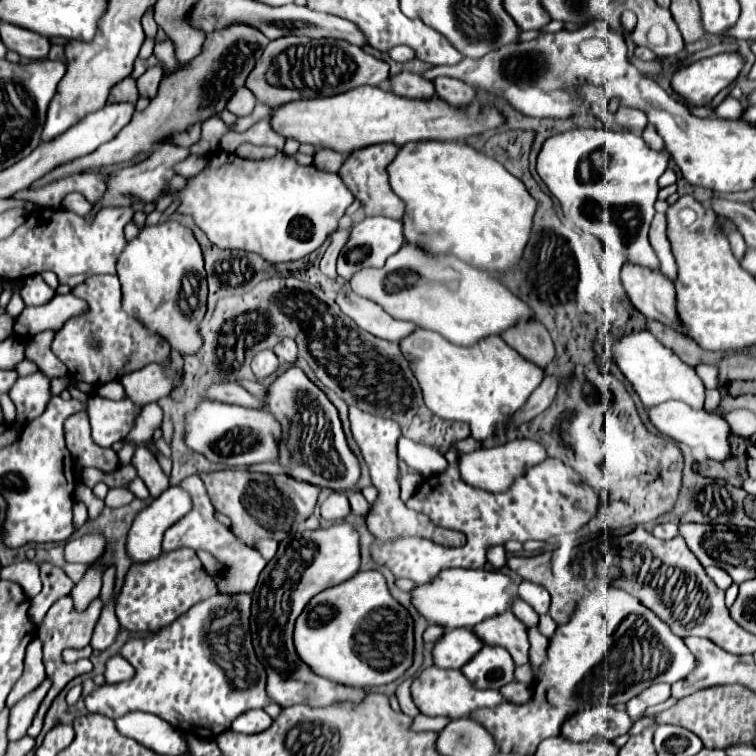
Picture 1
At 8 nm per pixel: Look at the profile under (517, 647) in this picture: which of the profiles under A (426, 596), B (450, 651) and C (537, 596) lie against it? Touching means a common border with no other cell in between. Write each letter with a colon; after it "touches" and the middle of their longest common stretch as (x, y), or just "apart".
A: touches (490, 617)
B: touches (478, 637)
C: apart

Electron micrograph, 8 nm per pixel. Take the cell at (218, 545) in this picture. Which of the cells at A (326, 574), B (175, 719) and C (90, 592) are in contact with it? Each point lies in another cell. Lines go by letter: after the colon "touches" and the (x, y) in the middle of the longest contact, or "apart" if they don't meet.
A: touches (258, 577)
B: touches (233, 594)
C: apart

